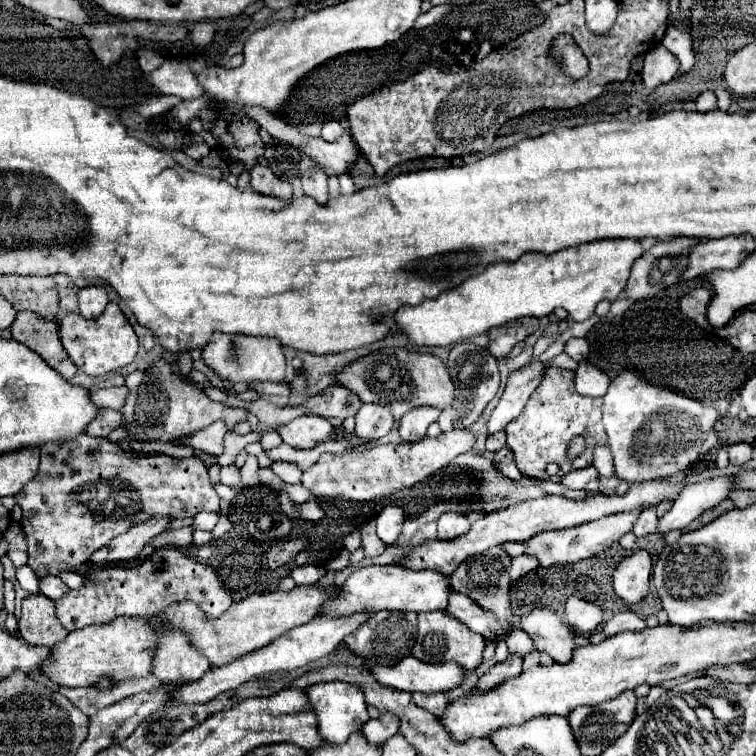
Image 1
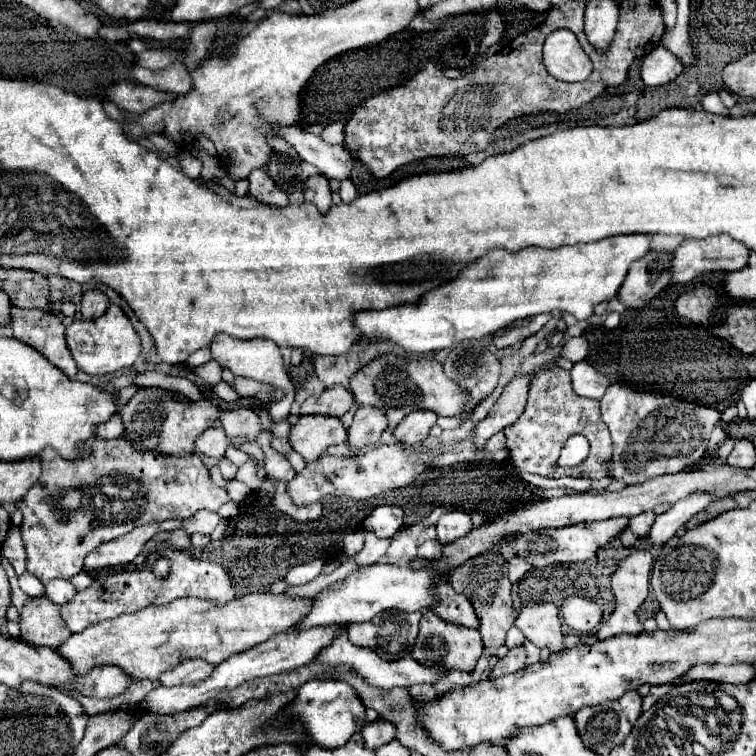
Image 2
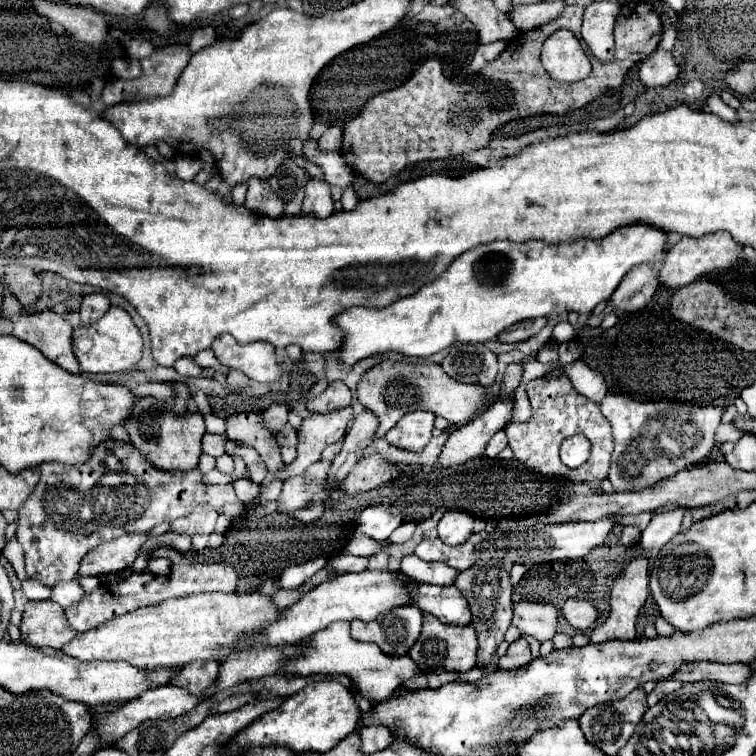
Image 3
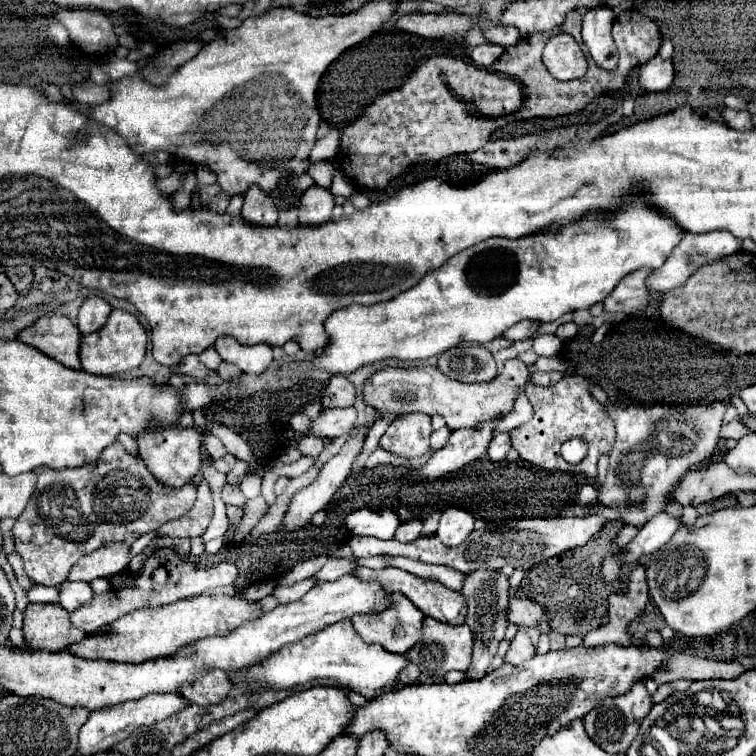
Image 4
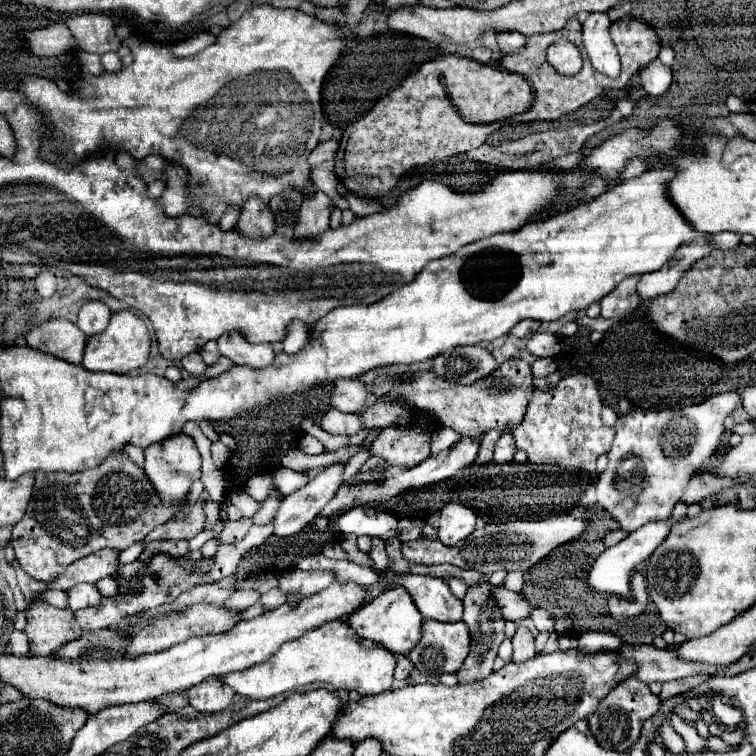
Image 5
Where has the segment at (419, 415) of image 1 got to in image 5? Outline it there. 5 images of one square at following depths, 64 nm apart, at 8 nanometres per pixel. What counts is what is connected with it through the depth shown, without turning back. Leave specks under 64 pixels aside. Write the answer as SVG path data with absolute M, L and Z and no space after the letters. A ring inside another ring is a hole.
M386 428L372 440L368 454L384 458L390 466L414 468L430 456L430 434L420 428Z

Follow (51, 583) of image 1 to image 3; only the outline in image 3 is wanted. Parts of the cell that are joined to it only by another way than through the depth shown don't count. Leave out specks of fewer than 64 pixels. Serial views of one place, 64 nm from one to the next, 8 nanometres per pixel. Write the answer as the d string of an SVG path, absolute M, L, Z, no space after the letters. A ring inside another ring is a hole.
M70 580L64 584L54 584L52 586L52 600L58 602L62 608L70 608L78 604L84 598L84 588L80 586L78 580Z

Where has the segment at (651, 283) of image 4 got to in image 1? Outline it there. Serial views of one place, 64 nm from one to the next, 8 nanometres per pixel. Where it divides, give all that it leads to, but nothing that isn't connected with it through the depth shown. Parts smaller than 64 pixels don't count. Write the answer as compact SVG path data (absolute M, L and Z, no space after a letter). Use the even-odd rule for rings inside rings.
M726 236L714 240L700 240L690 248L686 268L682 270L682 280L692 280L704 272L712 270L734 270L738 268L748 254L754 250L748 236Z

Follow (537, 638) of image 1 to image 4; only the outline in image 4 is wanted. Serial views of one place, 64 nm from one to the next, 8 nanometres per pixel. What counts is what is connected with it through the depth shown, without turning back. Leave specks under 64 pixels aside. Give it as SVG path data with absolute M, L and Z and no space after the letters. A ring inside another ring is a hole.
M512 596L508 600L508 620L518 626L536 626L540 632L550 634L550 620L546 616L546 610L532 600Z

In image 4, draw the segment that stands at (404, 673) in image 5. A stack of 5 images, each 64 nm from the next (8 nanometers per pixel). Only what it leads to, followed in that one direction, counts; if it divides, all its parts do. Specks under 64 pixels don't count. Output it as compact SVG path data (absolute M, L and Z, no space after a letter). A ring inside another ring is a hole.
M408 662L408 666L406 666L406 668L400 672L398 680L400 680L402 684L416 684L416 682L420 680L420 668L418 668L416 664Z

